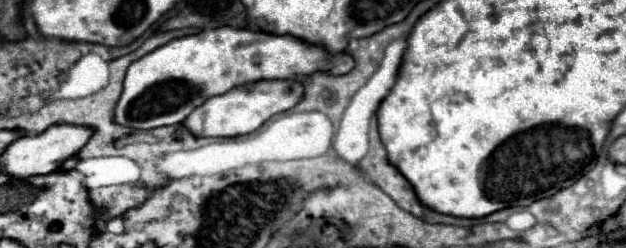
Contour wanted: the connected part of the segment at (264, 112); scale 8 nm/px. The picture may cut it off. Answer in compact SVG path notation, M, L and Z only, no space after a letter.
M259 80L249 86L231 88L221 96L207 98L201 106L197 106L183 122L183 126L193 136L203 138L235 138L243 134L255 132L263 126L271 116L291 110L303 98L303 86L297 80Z

